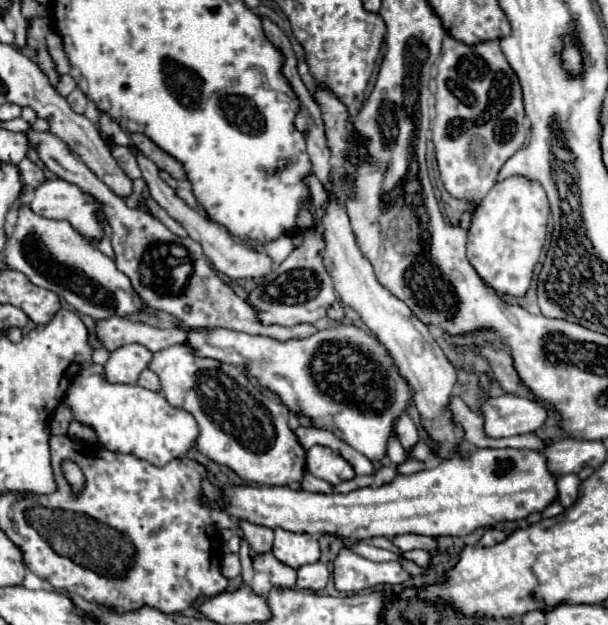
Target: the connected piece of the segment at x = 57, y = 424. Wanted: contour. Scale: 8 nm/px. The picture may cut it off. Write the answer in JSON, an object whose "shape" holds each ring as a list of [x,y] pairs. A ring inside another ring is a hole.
{"shape":[[[61,403],[61,405],[57,407],[57,411],[55,411],[55,415],[53,415],[51,433],[61,433],[61,435],[65,435],[71,419],[73,419],[73,413],[71,413],[71,409],[69,409],[65,403]]]}

